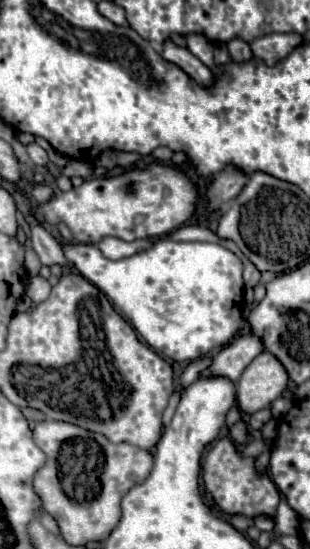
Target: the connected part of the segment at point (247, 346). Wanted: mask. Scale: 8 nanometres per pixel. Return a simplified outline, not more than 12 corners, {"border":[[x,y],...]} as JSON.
{"border":[[250,332],[222,348],[202,376],[238,380],[264,350]]}

